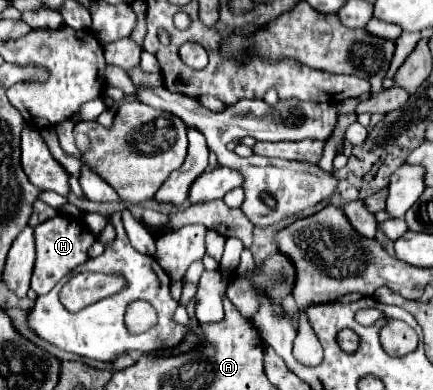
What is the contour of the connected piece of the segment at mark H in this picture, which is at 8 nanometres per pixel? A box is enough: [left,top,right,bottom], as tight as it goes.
[31,214,95,296]

